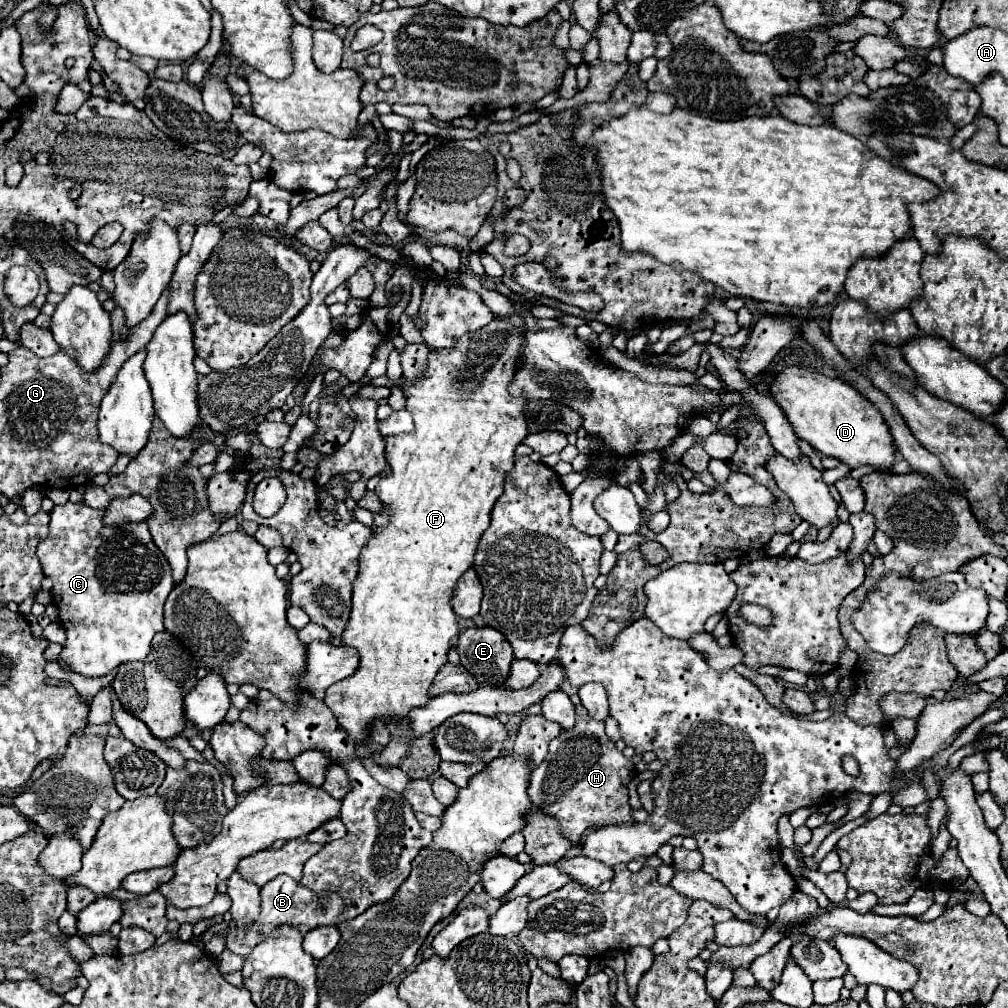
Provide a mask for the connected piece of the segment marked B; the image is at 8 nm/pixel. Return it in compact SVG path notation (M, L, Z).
M279 875L273 881L269 881L267 885L263 885L261 911L259 911L257 919L253 921L253 925L249 925L244 930L232 927L227 935L226 947L241 957L247 957L251 953L251 949L255 947L255 943L261 943L275 927L279 927L283 923L293 925L295 929L299 929L301 935L305 935L307 931L311 931L319 925L333 925L335 919L339 917L339 911L343 911L343 901L339 899L339 895L315 895L313 891L299 887L299 883L295 879L291 879L287 875Z

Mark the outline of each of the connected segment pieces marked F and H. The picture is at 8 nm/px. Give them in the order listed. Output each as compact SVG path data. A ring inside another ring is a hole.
M491 321L487 327L473 331L473 333L465 333L455 347L451 349L435 349L429 353L427 357L427 371L417 379L417 383L407 383L403 387L405 397L407 397L407 411L413 415L413 431L411 433L403 433L403 435L395 435L395 437L387 437L387 447L385 447L385 459L387 465L393 469L391 477L381 479L379 485L375 487L375 493L379 495L379 501L391 511L389 523L385 527L373 527L371 539L365 543L365 547L361 549L359 555L359 575L353 583L353 609L351 609L351 619L347 623L347 629L343 631L343 645L353 645L359 651L361 663L359 669L355 671L355 675L331 685L325 691L325 705L335 713L339 725L349 733L349 737L353 739L365 739L365 731L369 729L369 723L381 715L387 713L395 713L395 715L407 715L411 709L415 707L423 707L429 701L429 687L437 675L437 671L447 663L447 651L453 643L453 637L459 635L459 627L457 627L457 617L451 609L451 595L453 595L453 587L457 583L457 579L473 565L473 555L477 551L477 543L479 537L483 535L483 531L489 527L489 515L491 509L495 505L495 501L499 499L499 495L503 493L503 479L507 475L507 471L511 471L513 467L513 455L515 455L515 447L527 437L527 419L523 417L523 407L525 407L525 399L517 399L513 397L507 387L515 375L515 365L519 361L519 351L523 351L523 333L519 327L511 327L505 325L505 321Z
M577 705L575 713L577 713L575 727L571 731L561 731L561 735L549 743L547 759L543 759L543 763L531 773L527 795L533 803L533 809L555 817L559 821L561 835L577 845L581 841L581 835L593 825L613 825L613 823L631 823L633 821L627 783L635 777L635 767L615 747L615 743L605 735L603 721L591 719L583 705Z

